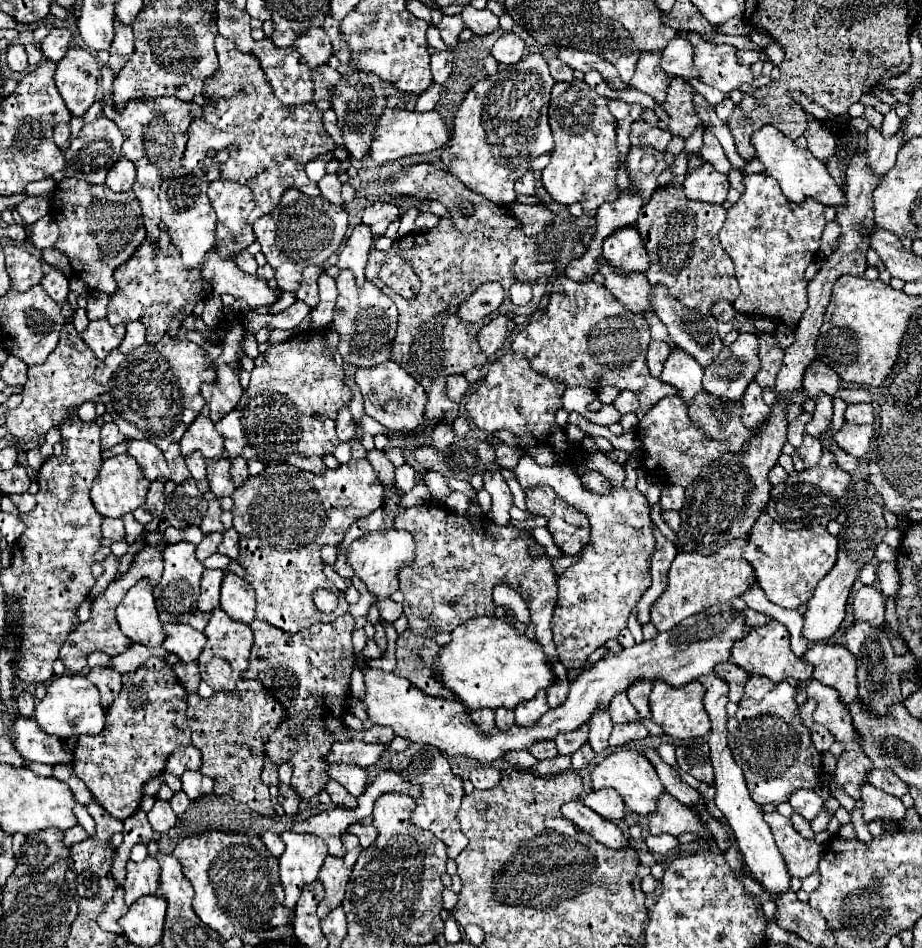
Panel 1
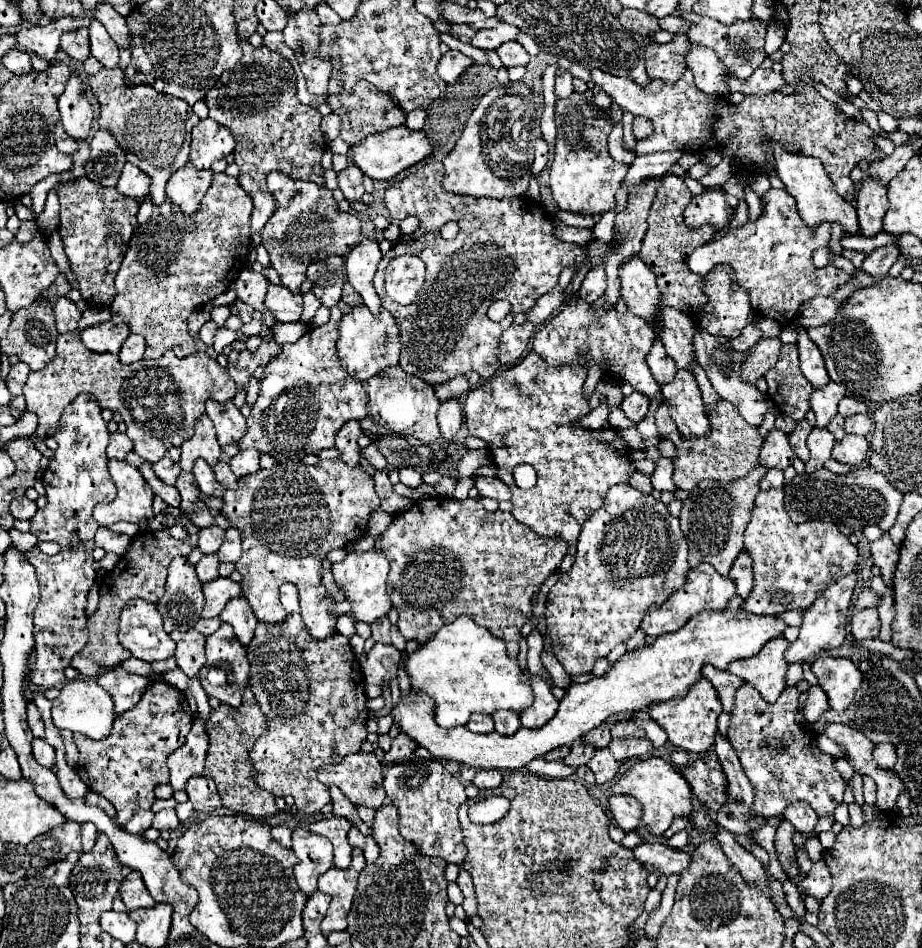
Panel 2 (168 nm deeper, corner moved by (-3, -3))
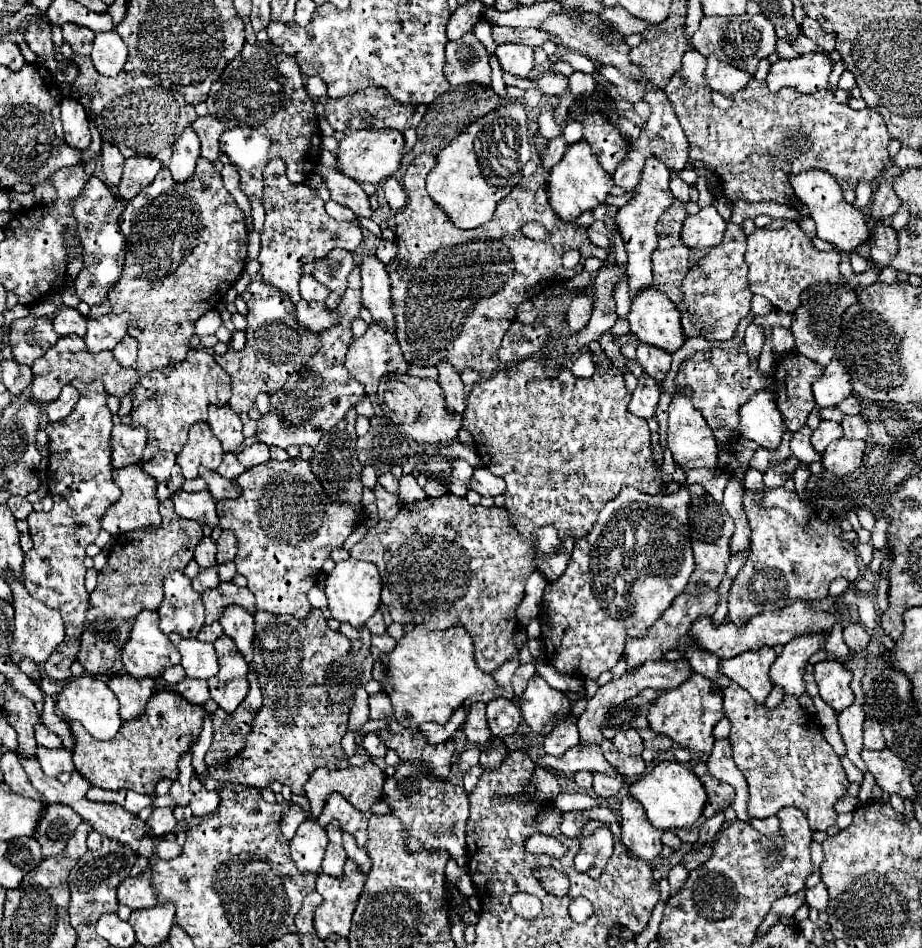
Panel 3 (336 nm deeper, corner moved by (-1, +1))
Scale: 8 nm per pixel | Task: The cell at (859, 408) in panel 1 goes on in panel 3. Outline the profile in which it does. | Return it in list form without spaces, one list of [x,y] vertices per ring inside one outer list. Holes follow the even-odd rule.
[[[845,415],[841,425],[843,425],[847,439],[867,439],[869,437],[869,425],[861,415]]]

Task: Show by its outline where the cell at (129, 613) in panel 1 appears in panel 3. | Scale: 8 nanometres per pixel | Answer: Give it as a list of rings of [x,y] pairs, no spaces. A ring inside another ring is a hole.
[[[141,611],[135,617],[127,643],[121,649],[127,673],[139,677],[157,677],[163,667],[177,665],[181,655],[165,633],[159,631],[159,613]]]

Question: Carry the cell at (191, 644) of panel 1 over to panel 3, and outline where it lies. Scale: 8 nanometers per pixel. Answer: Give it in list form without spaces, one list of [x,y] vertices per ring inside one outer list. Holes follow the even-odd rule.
[[[181,639],[177,645],[181,653],[181,665],[191,679],[209,679],[217,675],[217,655],[211,643],[199,639]]]

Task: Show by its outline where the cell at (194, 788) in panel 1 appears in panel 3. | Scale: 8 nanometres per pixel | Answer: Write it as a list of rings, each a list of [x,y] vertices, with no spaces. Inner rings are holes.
[[[197,775],[191,777],[191,803],[193,815],[211,815],[219,807],[219,791],[209,791]]]

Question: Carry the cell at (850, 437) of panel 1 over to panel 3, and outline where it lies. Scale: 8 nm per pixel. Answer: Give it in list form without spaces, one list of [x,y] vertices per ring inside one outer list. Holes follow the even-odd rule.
[[[839,439],[835,443],[829,443],[829,447],[823,453],[823,465],[833,475],[847,475],[855,471],[865,455],[865,441],[855,439]]]

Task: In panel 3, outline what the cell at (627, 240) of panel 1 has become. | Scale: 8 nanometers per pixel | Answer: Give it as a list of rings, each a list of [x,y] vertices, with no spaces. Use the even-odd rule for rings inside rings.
[[[655,287],[637,291],[627,319],[639,341],[657,345],[669,353],[677,351],[685,341],[675,303]]]

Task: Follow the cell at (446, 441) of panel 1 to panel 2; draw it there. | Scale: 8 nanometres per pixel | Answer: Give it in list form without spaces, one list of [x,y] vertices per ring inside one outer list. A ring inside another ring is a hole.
[[[451,397],[441,403],[439,409],[439,427],[443,439],[453,439],[463,423],[463,407],[457,397]]]

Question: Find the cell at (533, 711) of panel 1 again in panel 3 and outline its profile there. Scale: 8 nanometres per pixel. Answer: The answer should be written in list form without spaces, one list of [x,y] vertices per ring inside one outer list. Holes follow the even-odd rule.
[[[533,675],[525,693],[519,699],[519,707],[525,723],[533,731],[549,733],[549,721],[555,715],[567,715],[571,701],[565,697],[565,693],[549,687],[549,683],[543,677]]]

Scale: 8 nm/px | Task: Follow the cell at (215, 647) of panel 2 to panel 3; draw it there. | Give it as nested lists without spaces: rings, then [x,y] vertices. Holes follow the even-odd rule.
[[[221,635],[215,641],[215,651],[219,657],[219,673],[207,679],[209,693],[219,707],[231,713],[239,707],[239,703],[245,699],[249,691],[247,683],[249,665],[227,635]]]

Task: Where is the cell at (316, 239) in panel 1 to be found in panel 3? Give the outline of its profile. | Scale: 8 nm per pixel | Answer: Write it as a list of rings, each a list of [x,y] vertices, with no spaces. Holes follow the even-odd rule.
[[[271,159],[265,167],[265,227],[261,233],[261,277],[265,283],[283,291],[293,303],[301,299],[299,279],[303,275],[303,265],[325,257],[333,247],[355,251],[361,243],[359,221],[335,221],[325,213],[325,203],[315,195],[315,189],[303,183],[291,183],[285,175],[285,163],[281,159]]]

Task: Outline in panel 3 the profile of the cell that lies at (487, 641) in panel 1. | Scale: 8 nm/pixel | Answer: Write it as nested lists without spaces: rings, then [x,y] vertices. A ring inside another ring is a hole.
[[[457,623],[445,631],[431,631],[427,625],[415,625],[403,639],[397,641],[395,651],[387,655],[387,667],[391,667],[391,683],[385,687],[393,703],[393,713],[399,725],[413,729],[425,721],[445,725],[451,715],[477,693],[501,691],[501,685],[493,675],[479,669],[475,663],[475,643],[463,625]]]

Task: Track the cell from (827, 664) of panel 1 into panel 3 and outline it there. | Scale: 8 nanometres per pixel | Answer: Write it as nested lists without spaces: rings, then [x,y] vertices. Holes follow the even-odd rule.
[[[825,659],[815,665],[815,681],[819,687],[819,695],[837,713],[849,707],[855,699],[849,685],[851,677],[853,675],[843,661]]]

